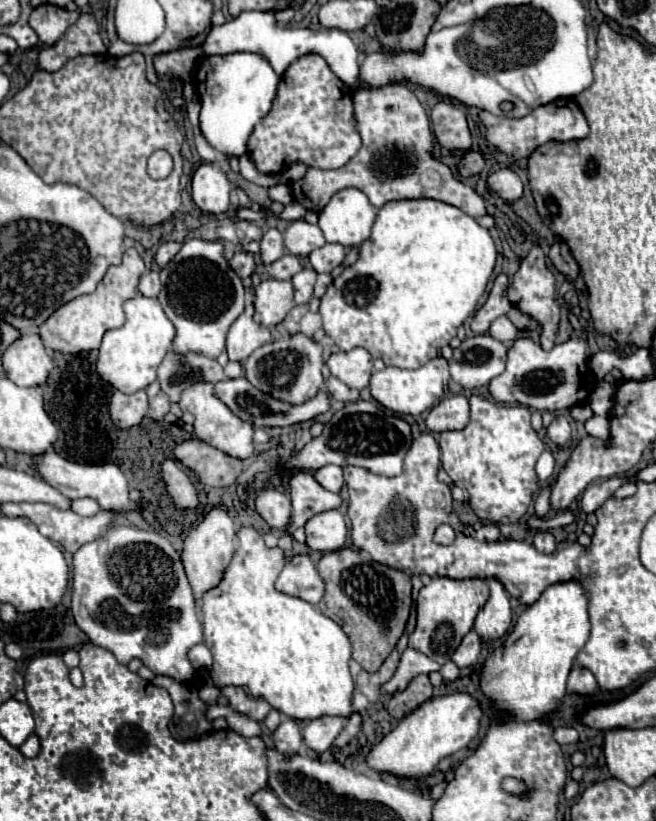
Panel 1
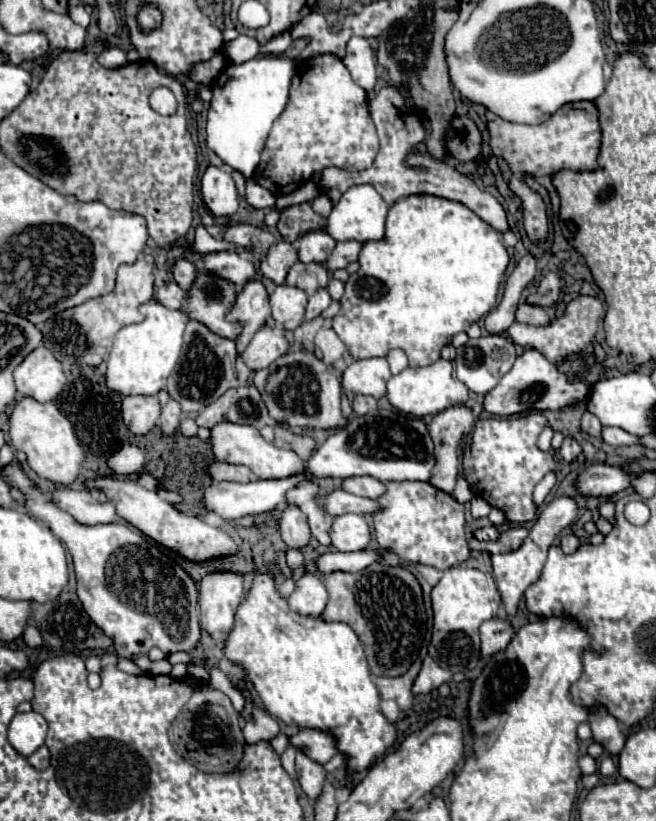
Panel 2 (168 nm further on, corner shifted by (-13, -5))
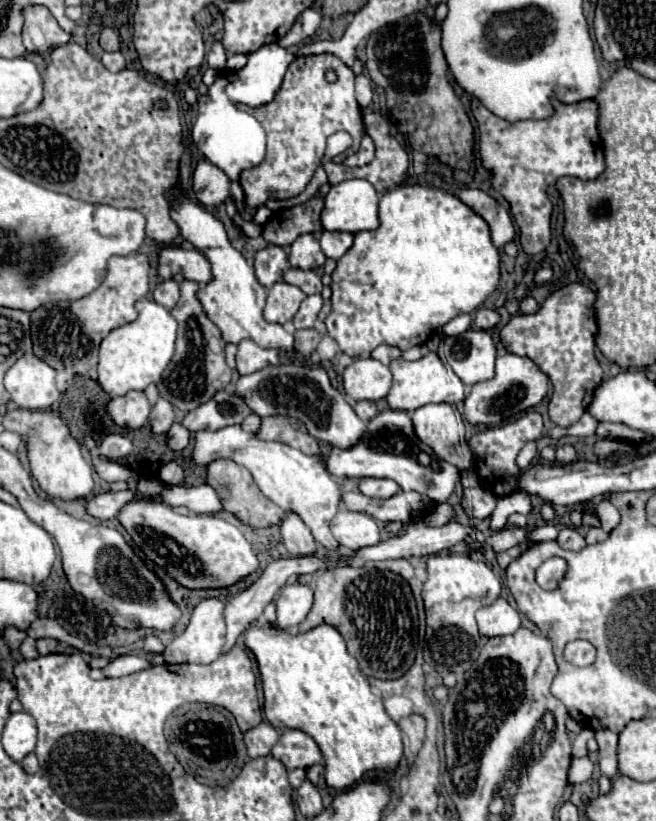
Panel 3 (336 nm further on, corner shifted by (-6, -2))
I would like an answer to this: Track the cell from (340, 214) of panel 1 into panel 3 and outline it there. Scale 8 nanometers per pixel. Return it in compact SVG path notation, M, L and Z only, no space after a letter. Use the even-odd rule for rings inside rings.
M364 179L332 185L324 197L322 227L326 231L372 231L378 227L378 193Z

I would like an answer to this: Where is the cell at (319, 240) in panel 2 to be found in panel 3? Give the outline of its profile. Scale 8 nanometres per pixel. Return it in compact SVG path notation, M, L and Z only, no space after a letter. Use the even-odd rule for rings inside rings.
M300 235L292 245L288 253L288 261L296 269L320 269L326 261L320 243L314 235Z

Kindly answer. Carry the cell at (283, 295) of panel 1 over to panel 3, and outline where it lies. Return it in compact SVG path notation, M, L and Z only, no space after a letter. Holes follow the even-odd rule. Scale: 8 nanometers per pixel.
M278 281L274 287L268 289L264 317L270 323L286 323L286 321L292 321L292 317L296 315L300 303L304 301L304 297L306 295L298 287L288 285L284 281Z

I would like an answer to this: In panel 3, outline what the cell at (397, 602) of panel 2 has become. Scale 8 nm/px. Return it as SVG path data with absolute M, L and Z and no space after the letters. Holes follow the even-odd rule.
M336 567L320 573L316 577L314 605L308 617L298 625L298 631L304 633L322 623L332 625L340 631L340 635L348 645L348 653L356 657L362 673L368 677L400 679L414 663L416 645L418 645L418 611L416 611L416 601L412 597L408 583L396 573L378 571L370 567Z

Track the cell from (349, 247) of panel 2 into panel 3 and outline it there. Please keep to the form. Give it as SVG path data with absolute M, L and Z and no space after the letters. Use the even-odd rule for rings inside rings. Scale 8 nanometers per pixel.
M324 231L320 237L320 247L324 249L324 255L330 259L340 259L350 247L352 247L352 233L344 231Z

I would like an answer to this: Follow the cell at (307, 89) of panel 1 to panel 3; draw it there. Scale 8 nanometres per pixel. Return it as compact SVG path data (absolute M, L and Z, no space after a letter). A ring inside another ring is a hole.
M334 55L296 57L288 67L276 97L268 105L252 109L252 115L260 121L268 135L268 149L262 165L240 175L240 185L244 189L248 207L256 209L268 199L292 199L300 195L314 177L316 169L322 165L328 135L336 131L348 131L354 139L352 147L334 159L336 163L342 163L348 155L360 149L364 123L354 95L354 77L356 75L352 69ZM326 67L332 67L338 73L338 81L328 83L324 79Z

